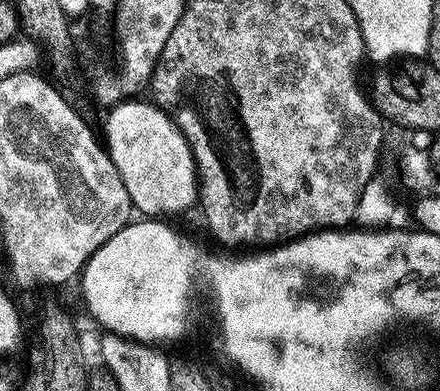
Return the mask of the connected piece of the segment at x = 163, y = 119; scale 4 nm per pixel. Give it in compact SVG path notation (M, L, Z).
M124 101L116 103L106 112L107 124L101 131L105 140L105 150L111 156L117 173L124 179L125 189L132 199L134 210L140 216L150 217L155 221L163 221L167 215L183 215L200 206L199 198L199 167L195 164L195 154L189 141L181 133L181 129L154 102L135 103L139 101Z

